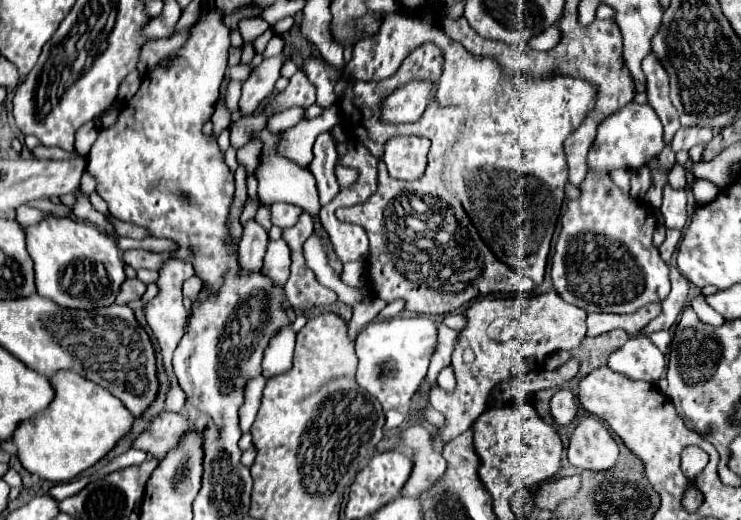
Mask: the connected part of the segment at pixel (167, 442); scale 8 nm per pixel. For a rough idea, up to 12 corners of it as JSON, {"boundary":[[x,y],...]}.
{"boundary":[[163,412],[137,436],[133,448],[161,458],[187,432],[175,412]]}

